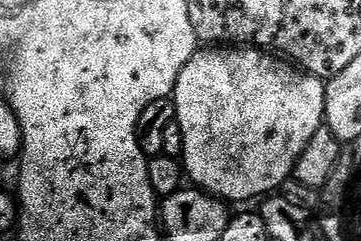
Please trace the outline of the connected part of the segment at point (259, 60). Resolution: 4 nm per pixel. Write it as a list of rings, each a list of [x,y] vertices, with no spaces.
[[[202,47],[194,52],[192,59],[184,63],[184,71],[180,71],[178,82],[172,94],[174,102],[174,115],[184,135],[184,147],[181,160],[184,162],[185,172],[190,172],[190,177],[197,188],[227,202],[250,201],[253,197],[265,198],[275,191],[281,190],[285,181],[291,180],[294,165],[300,159],[303,151],[310,146],[312,135],[323,128],[326,116],[326,87],[323,78],[314,77],[312,74],[295,67],[289,60],[263,51],[257,47]]]

